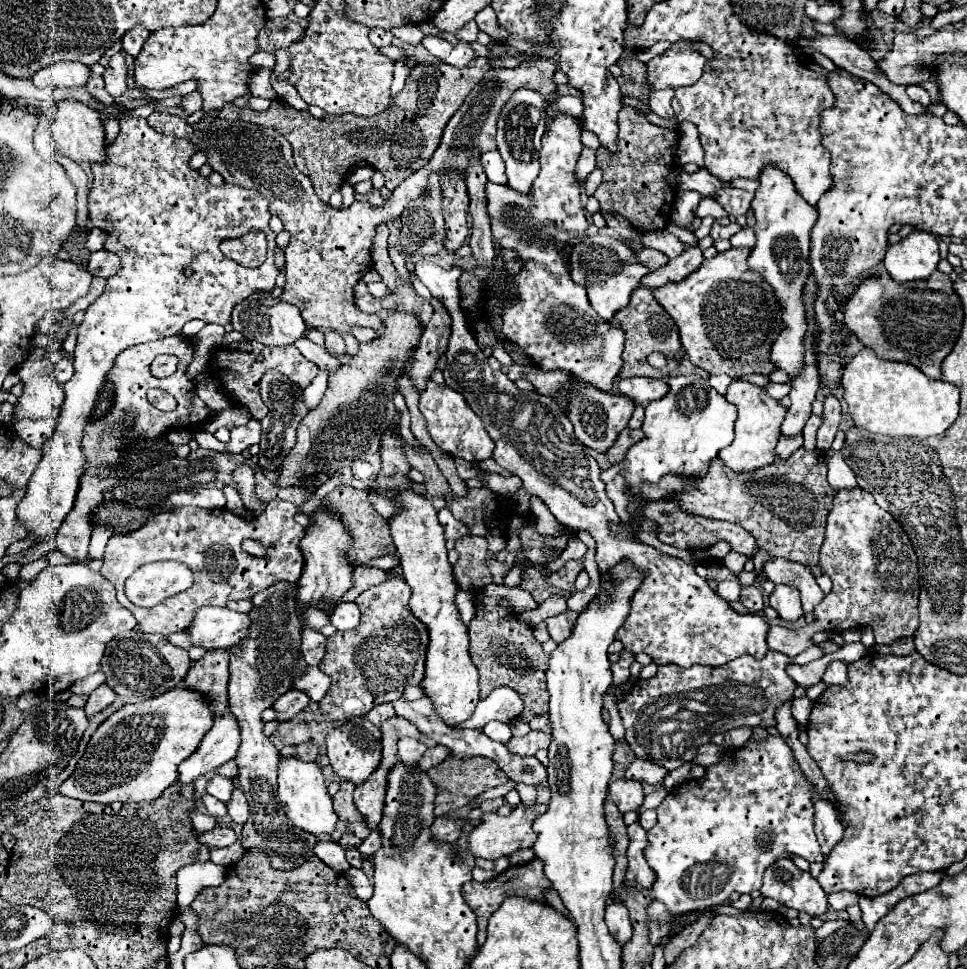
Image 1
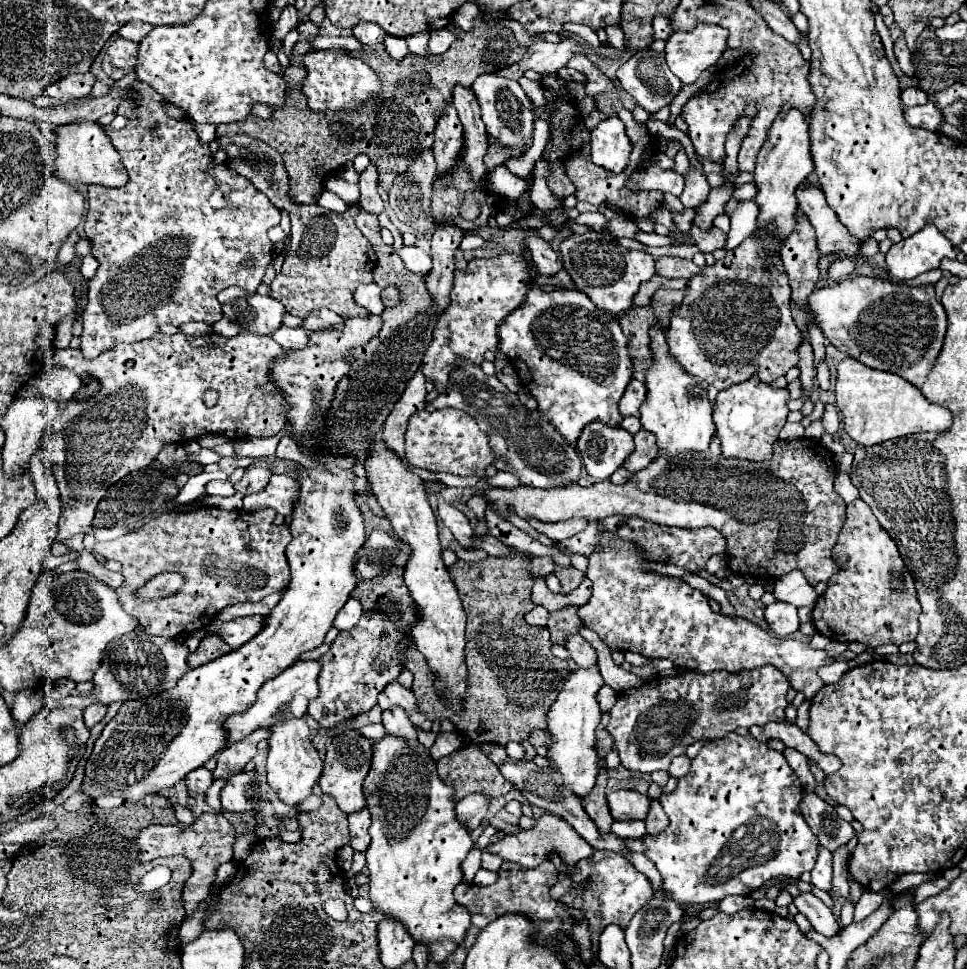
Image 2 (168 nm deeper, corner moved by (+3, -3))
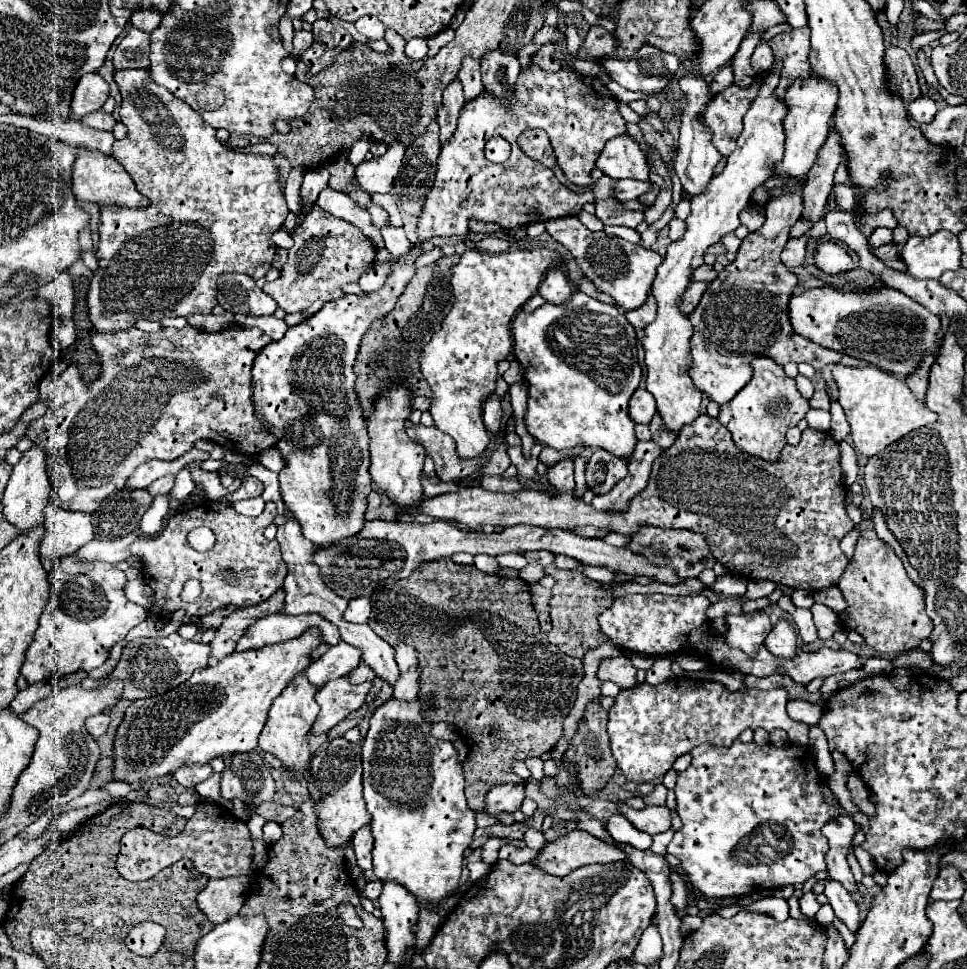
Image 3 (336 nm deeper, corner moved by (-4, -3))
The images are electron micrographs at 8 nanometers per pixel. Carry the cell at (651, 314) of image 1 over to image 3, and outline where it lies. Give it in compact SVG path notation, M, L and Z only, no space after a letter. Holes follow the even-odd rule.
M692 282L688 286L688 290L684 292L682 300L680 300L680 310L686 312L686 314L690 314L698 306L698 302L700 302L700 298L702 298L702 294L704 294L706 288L708 288L708 282Z

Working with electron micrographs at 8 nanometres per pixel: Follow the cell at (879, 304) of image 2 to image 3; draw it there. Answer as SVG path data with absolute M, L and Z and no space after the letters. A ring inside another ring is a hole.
M830 286L806 288L798 294L794 292L788 302L788 316L796 334L824 348L876 364L898 378L906 378L918 368L924 350L934 348L940 328L938 316L894 288L880 288L876 292L834 290Z

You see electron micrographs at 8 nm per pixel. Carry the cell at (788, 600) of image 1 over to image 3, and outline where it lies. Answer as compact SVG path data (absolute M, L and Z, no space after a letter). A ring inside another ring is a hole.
M780 620L764 640L764 646L774 656L788 660L790 656L796 656L796 632L786 620Z

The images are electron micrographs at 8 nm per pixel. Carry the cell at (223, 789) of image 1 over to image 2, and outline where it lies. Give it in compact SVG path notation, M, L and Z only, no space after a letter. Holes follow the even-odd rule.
M197 768L197 770L189 772L185 780L187 780L187 786L189 786L189 790L191 790L193 794L207 794L209 786L213 784L213 776L211 776L211 772L205 770L205 768Z

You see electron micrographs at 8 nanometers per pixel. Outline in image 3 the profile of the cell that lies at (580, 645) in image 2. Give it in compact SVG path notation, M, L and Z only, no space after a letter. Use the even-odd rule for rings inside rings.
M626 656L602 660L600 662L600 670L598 670L598 678L614 682L622 690L632 690L638 684L638 680L636 680L636 668L630 664L630 660Z

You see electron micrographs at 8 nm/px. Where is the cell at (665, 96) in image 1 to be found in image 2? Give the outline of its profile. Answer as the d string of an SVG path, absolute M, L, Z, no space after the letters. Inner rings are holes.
M657 40L653 42L649 48L637 50L619 70L617 70L617 78L621 82L621 86L635 98L635 102L639 106L643 106L649 114L659 112L661 108L669 106L673 102L673 98L679 94L681 90L681 80L677 80L677 76L673 76L669 72L669 68L665 66L665 42Z

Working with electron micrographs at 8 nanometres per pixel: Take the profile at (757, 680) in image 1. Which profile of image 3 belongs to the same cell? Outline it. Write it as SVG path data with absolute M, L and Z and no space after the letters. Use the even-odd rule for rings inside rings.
M668 678L666 682L658 686L650 684L640 684L632 690L622 690L614 706L610 710L610 722L608 722L608 736L610 736L610 746L612 754L616 758L618 768L624 772L626 780L630 782L652 782L664 772L672 768L678 756L690 752L698 744L714 744L714 746L730 746L738 734L746 728L764 728L764 730L774 730L782 728L788 732L788 738L792 742L800 742L802 746L808 746L808 724L804 722L794 722L786 714L786 690L784 688L774 688L774 690L746 690L746 692L728 692L722 684L710 682L710 680L694 680L694 678Z

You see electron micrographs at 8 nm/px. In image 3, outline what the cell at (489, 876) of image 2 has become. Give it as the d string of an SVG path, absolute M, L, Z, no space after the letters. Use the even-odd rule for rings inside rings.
M470 862L470 864L466 864L466 868L468 868L468 872L470 872L470 880L472 880L472 882L486 878L488 872L490 872L490 866L484 864L484 862Z

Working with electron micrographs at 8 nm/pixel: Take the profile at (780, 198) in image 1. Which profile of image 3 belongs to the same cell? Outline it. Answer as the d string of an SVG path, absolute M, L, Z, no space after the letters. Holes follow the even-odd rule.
M810 74L810 78L794 80L792 86L786 90L784 100L788 104L788 116L784 118L786 152L782 162L776 164L774 174L780 178L798 178L808 174L816 162L816 154L822 148L830 130L832 112L836 112L838 92L834 84L828 84L828 80L820 80L820 76Z

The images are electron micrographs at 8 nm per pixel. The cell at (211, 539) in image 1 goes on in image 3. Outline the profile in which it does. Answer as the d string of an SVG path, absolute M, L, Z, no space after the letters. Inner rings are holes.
M208 502L186 511L179 511L168 520L164 532L156 538L140 538L132 544L132 556L138 556L144 562L144 578L156 594L156 604L152 614L166 616L184 608L188 616L206 616L222 606L254 606L270 598L278 588L282 588L286 576L286 564L282 560L280 544L264 538L264 528L272 524L276 516L276 504L266 502L266 508L260 516L248 518L238 514L230 504ZM196 526L208 526L216 534L216 546L210 552L196 552L188 546L186 534ZM196 578L202 584L202 594L196 602L186 604L180 600L180 592L186 580Z

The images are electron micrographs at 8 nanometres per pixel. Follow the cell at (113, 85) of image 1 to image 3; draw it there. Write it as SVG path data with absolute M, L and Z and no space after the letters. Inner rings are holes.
M130 28L126 36L120 40L116 52L114 52L114 68L148 68L150 60L150 34L140 32L138 28Z

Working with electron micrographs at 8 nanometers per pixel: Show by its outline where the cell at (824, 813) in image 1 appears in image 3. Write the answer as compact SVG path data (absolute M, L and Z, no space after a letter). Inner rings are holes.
M830 880L830 882L826 882L824 894L826 894L830 906L834 908L834 916L838 920L842 920L852 934L856 934L860 928L860 914L858 914L858 906L852 904L852 898L844 890L844 886Z

